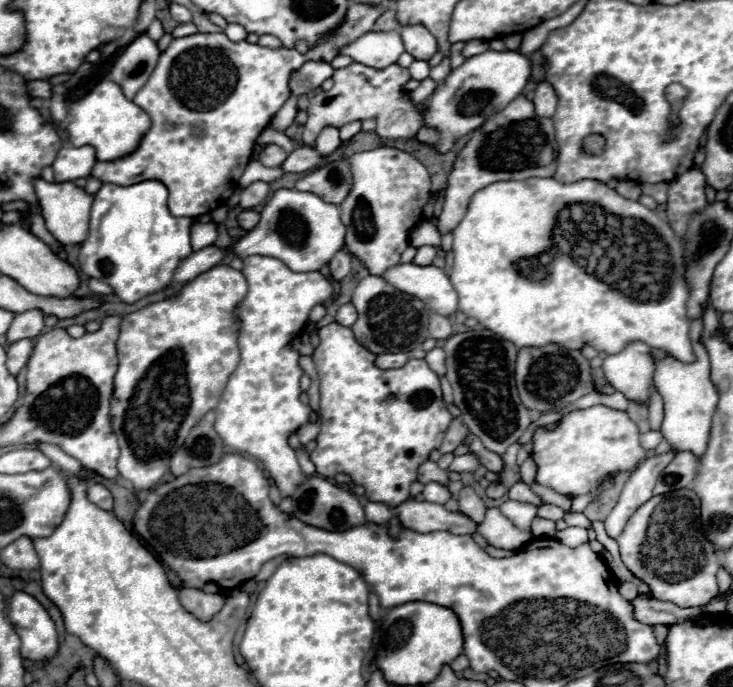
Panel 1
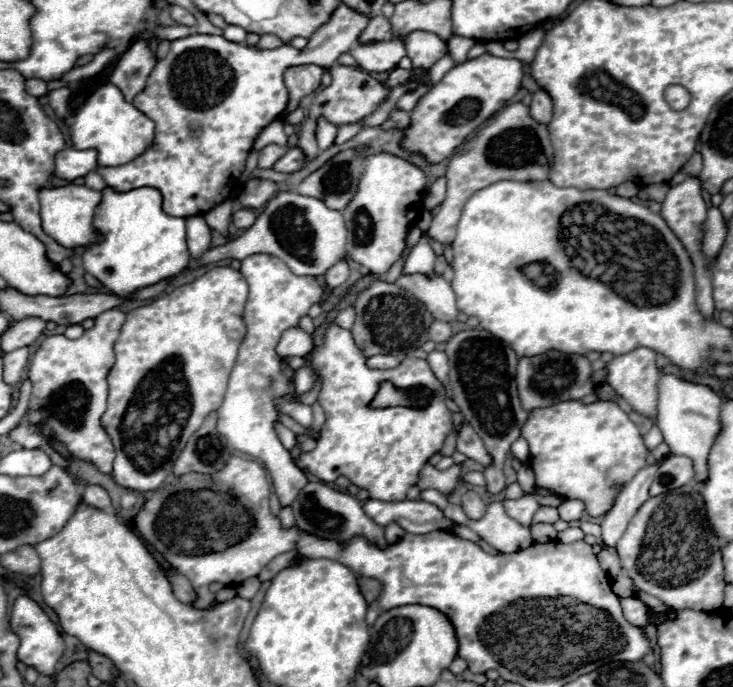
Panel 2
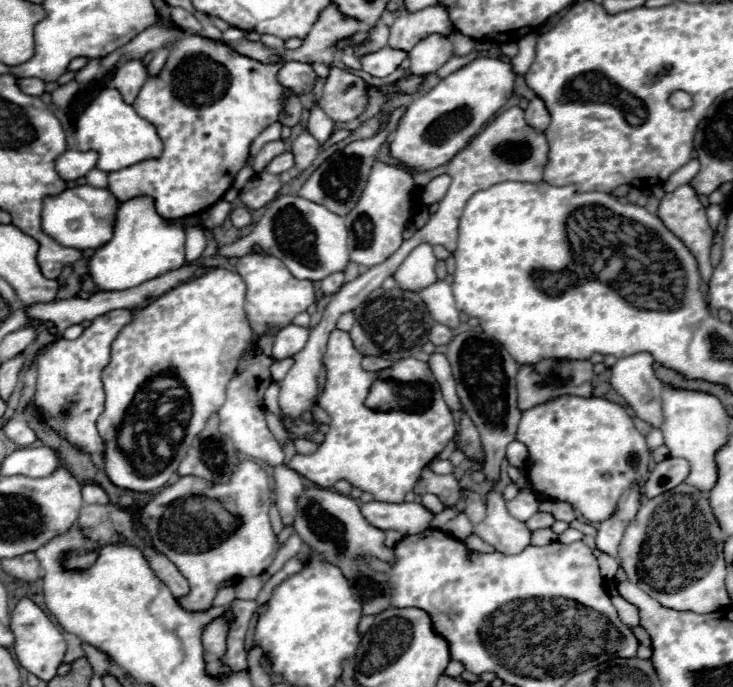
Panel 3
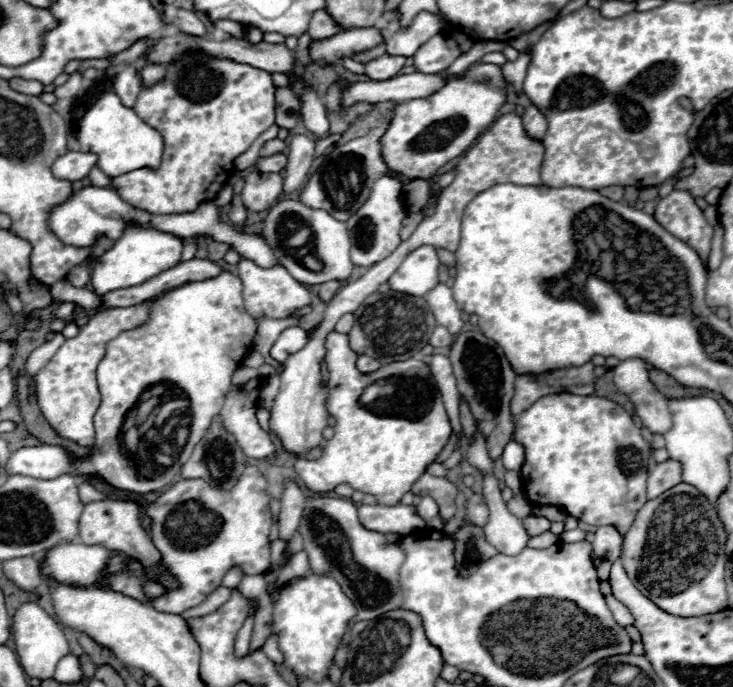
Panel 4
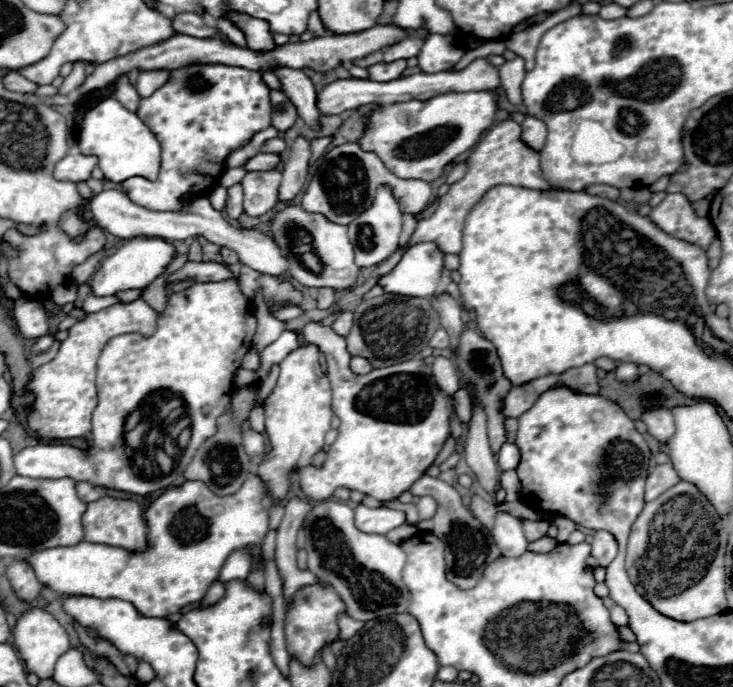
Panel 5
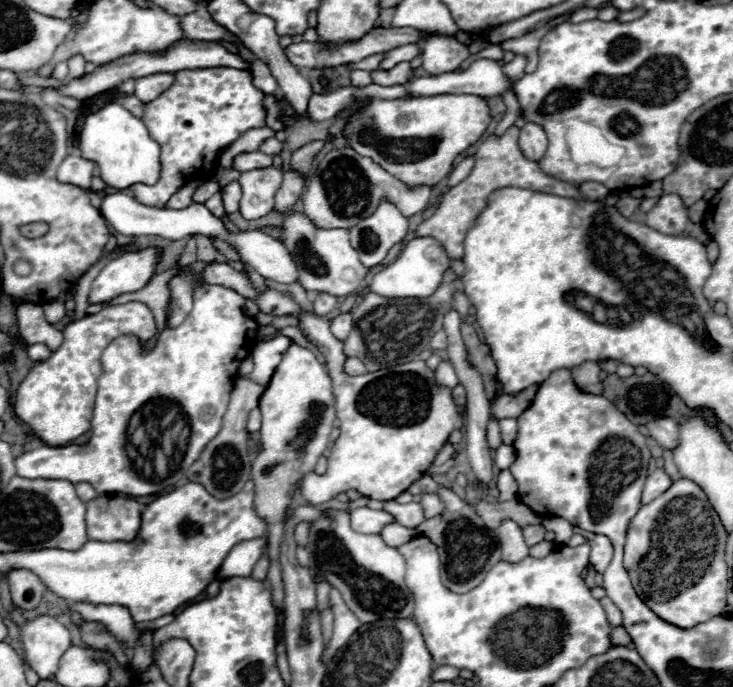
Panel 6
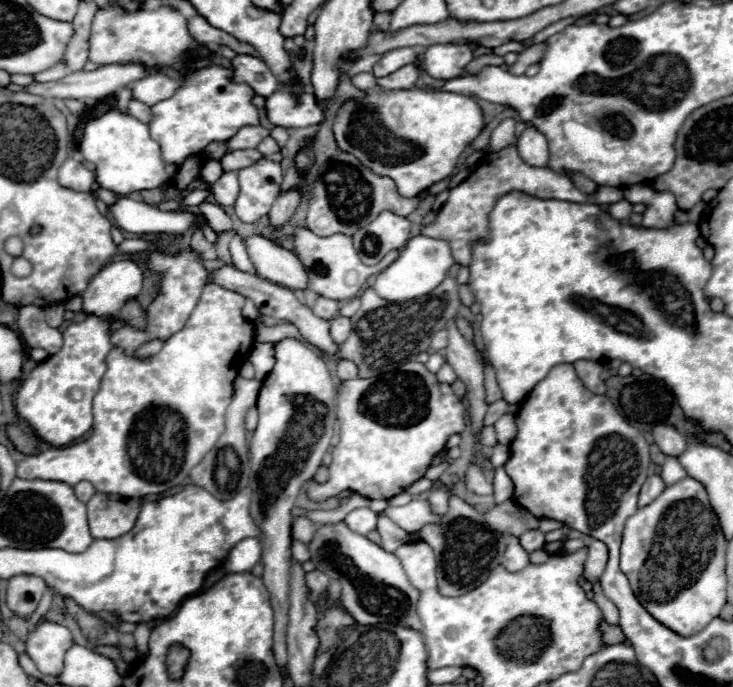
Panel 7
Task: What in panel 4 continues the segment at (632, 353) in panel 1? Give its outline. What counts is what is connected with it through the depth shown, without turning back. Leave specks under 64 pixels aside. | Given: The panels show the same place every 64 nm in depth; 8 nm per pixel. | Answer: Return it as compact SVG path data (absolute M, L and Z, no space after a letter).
M628 358L622 360L612 372L616 388L630 398L642 424L654 434L664 434L670 428L672 418L664 394L660 394L648 378L646 362L640 358Z

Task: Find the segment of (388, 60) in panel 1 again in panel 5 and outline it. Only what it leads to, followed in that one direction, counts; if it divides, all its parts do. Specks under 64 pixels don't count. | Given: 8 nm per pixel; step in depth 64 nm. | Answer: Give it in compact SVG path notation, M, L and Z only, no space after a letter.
M394 60L392 64L384 64L384 62L378 62L374 66L368 68L368 74L370 74L370 80L376 80L376 82L390 82L390 80L396 80L402 76L406 68L406 60Z

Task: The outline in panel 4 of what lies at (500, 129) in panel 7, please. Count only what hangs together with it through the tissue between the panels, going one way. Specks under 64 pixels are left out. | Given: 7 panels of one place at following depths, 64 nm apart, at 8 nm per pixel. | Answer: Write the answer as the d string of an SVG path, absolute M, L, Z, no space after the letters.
M520 52L520 56L514 60L514 62L506 62L502 66L504 70L504 76L510 84L516 86L516 90L520 92L522 90L522 82L524 82L524 76L526 76L526 70L528 70L528 64L530 64L530 52Z

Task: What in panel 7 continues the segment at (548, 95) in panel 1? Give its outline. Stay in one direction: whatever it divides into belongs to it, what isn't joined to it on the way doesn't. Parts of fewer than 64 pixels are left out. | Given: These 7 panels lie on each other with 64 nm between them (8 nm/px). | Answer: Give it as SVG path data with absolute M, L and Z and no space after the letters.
M526 126L522 136L516 142L522 160L530 166L546 166L548 164L548 142L542 132L534 126Z

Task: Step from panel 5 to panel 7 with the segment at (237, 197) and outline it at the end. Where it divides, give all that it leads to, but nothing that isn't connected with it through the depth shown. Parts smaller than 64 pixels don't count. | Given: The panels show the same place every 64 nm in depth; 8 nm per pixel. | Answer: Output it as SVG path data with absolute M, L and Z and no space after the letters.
M224 172L222 178L212 184L214 200L224 208L234 206L238 192L240 192L240 186L238 186L238 174L236 172Z

